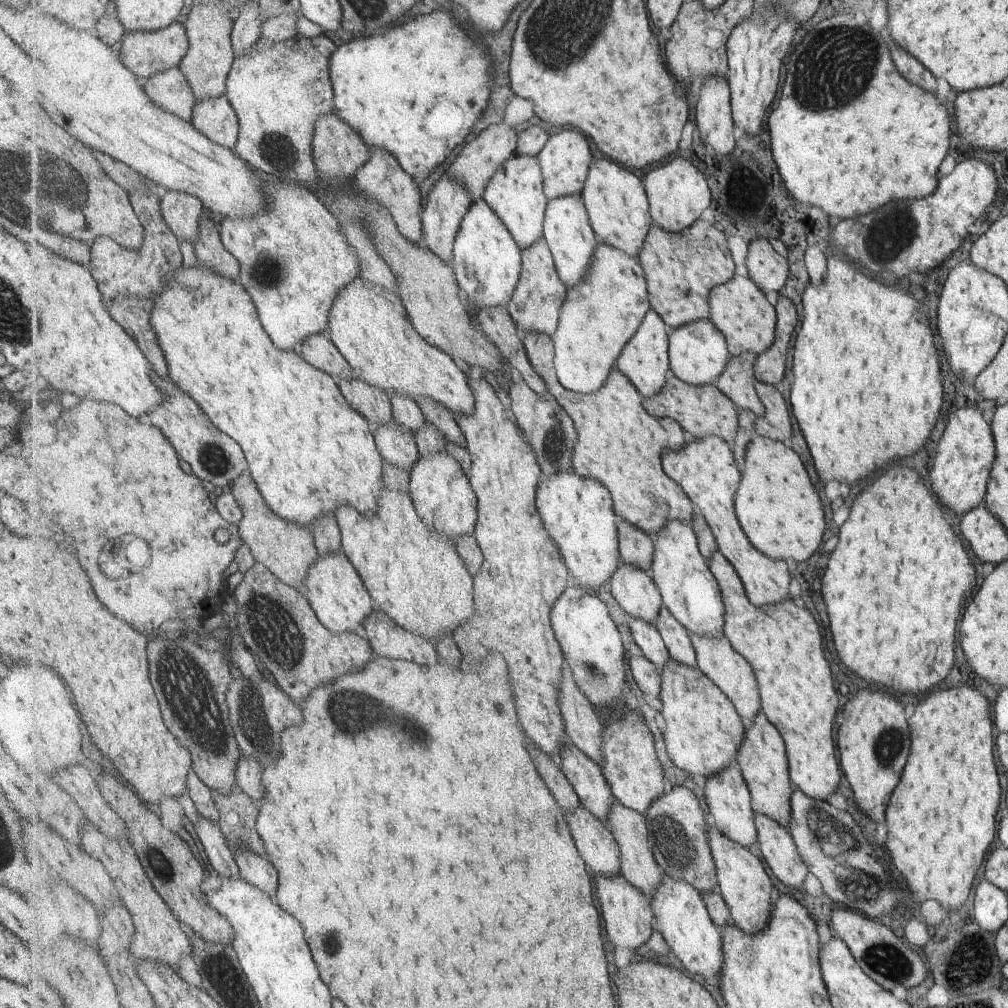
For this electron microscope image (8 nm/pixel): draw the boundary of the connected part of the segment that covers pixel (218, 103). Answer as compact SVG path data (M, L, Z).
M226 94L196 102L193 124L217 144L236 149L240 138L240 121Z

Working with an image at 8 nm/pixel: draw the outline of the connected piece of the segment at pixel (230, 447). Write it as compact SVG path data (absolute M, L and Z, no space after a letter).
M154 368L153 380L167 394L167 398L161 406L153 408L147 420L165 433L165 438L177 449L177 454L191 466L192 472L201 480L211 482L217 492L229 489L232 482L248 469L244 448L232 436L221 432L192 396L185 394L173 380L161 378Z

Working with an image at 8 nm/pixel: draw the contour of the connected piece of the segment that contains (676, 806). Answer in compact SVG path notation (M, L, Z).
M674 786L664 798L653 802L647 814L650 830L650 845L656 862L664 874L673 876L675 880L685 880L697 888L699 892L715 892L719 890L716 857L713 856L710 842L710 828L705 820L705 810L701 802L687 786Z

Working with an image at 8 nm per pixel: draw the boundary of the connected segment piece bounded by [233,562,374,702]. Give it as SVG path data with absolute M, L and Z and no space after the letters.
M257 562L245 573L243 580L235 588L234 598L239 604L237 624L235 630L245 638L247 646L261 658L261 662L269 668L270 674L276 680L281 690L299 702L305 702L315 690L325 684L335 684L337 680L345 678L351 672L363 670L370 660L373 660L374 651L363 632L342 633L337 635L321 624L315 609L309 602L306 594L285 584L269 569L263 568Z

